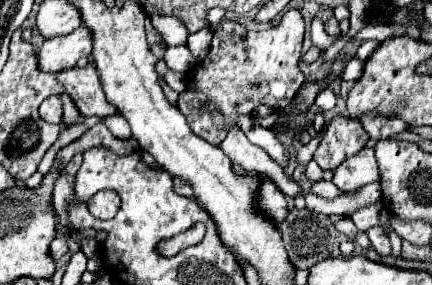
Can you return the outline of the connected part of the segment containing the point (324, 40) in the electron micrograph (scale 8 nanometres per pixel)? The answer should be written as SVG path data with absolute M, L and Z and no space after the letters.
M314 18L312 20L312 30L310 30L310 36L312 36L312 44L318 46L318 48L328 48L330 44L334 44L334 38L330 38L324 30L324 22L320 18Z

